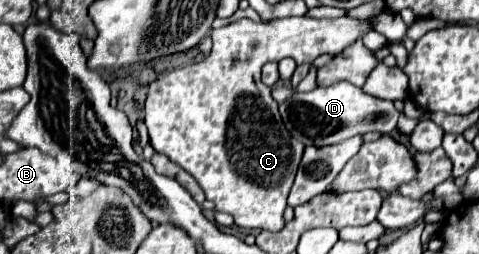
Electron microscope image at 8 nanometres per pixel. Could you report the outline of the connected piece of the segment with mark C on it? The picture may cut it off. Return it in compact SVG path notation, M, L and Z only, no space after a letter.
M286 17L286 19L276 19L276 21L260 21L260 23L254 23L250 19L240 19L236 23L230 23L222 29L212 29L212 53L200 61L200 63L194 63L194 65L186 65L182 69L174 69L170 73L164 73L162 77L154 79L148 89L148 99L146 99L146 111L144 111L144 123L148 127L148 137L150 137L150 145L154 147L154 151L158 153L164 153L170 161L178 163L184 171L188 171L196 181L198 185L202 187L204 195L208 201L214 201L216 205L216 211L224 211L224 213L230 213L234 217L234 225L240 227L240 229L256 229L256 231L280 231L286 221L284 221L284 209L286 209L286 197L290 193L290 187L294 183L294 177L296 177L296 171L292 171L292 139L288 129L282 125L282 119L280 119L280 113L278 113L278 103L270 97L270 87L266 87L262 81L260 81L260 69L266 61L280 61L284 59L282 55L294 55L292 59L302 65L302 63L312 63L316 57L320 55L336 55L340 53L344 47L348 47L350 43L356 41L356 37L368 33L368 23L366 21L360 21L360 19L350 19L350 17L338 17L338 19L312 19L312 17Z

